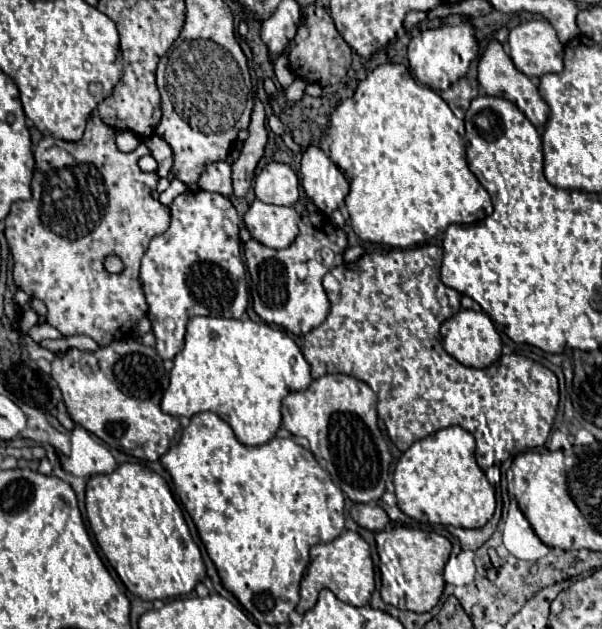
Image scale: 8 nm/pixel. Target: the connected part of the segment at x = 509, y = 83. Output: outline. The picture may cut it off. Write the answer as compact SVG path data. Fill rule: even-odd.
M495 40L487 46L487 50L485 50L485 54L483 54L481 62L479 62L479 84L485 90L485 94L499 96L499 98L505 98L505 100L513 102L527 116L527 120L533 126L539 128L539 126L547 124L547 118L549 118L549 106L547 106L547 102L541 98L537 86L525 74L521 74L513 66L511 58L503 52L503 46L499 42L495 42Z

